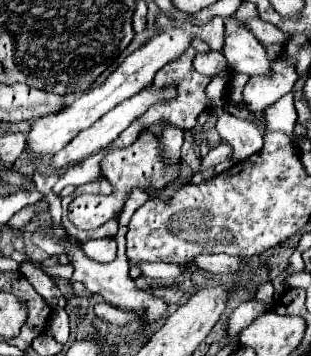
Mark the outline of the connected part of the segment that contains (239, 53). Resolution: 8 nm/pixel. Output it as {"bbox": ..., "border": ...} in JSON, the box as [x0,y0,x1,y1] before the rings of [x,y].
{"bbox":[223,17,269,75],"border":[[[237,17],[225,19],[225,33],[223,55],[235,71],[243,71],[247,75],[269,73],[269,59],[263,45],[247,27],[237,21]]]}

